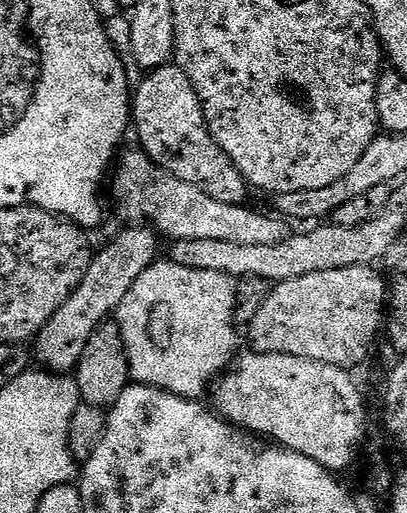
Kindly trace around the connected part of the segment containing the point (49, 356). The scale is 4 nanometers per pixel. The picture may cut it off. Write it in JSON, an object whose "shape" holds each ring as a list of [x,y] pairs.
{"shape":[[[138,227],[142,228],[130,228],[127,232],[120,233],[99,256],[97,253],[91,259],[80,286],[76,286],[68,302],[64,302],[64,306],[60,306],[60,310],[56,310],[54,317],[47,322],[46,333],[42,334],[44,336],[37,337],[38,356],[47,364],[43,365],[51,373],[66,372],[77,367],[77,362],[86,349],[88,338],[92,336],[98,325],[109,317],[106,315],[109,312],[111,315],[122,303],[132,282],[140,278],[140,274],[149,264],[155,263],[159,255],[157,254],[159,237],[149,227]]]}

